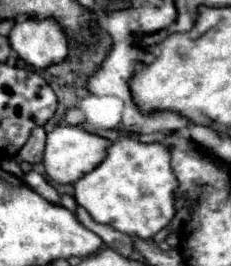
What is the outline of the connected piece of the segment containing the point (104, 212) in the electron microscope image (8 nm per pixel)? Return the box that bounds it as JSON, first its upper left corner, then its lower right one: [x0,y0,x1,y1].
[74,137,178,239]

